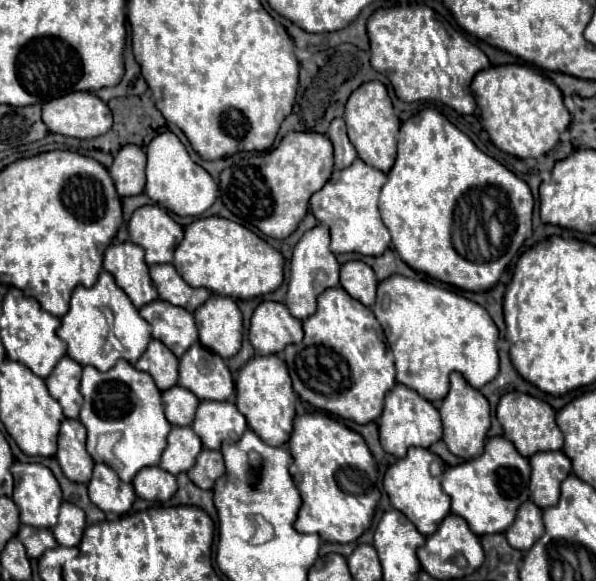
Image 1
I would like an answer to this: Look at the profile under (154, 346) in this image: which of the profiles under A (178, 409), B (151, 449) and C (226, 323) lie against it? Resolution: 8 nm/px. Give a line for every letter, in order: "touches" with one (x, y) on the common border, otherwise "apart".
A: touches (169, 387)
B: touches (150, 375)
C: apart

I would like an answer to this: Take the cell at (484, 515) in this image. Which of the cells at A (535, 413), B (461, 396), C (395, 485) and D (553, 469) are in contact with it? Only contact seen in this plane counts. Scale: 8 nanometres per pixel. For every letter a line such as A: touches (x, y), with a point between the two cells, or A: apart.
A: touches (515, 446)
B: touches (480, 454)
C: touches (445, 491)
D: touches (530, 477)

